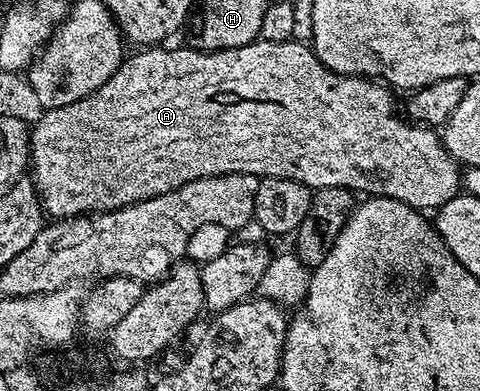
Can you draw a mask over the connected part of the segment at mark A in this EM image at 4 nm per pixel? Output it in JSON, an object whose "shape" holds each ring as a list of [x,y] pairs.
{"shape":[[[258,40],[246,46],[226,50],[198,50],[189,44],[177,46],[174,50],[164,50],[165,48],[164,45],[157,44],[152,48],[138,49],[136,51],[138,54],[133,54],[130,58],[128,55],[122,61],[121,67],[109,77],[107,84],[103,84],[93,94],[88,94],[86,98],[75,104],[46,110],[40,115],[42,118],[38,120],[37,127],[34,125],[31,130],[29,152],[31,170],[34,170],[32,173],[39,183],[39,197],[43,210],[50,219],[64,220],[89,216],[94,212],[122,210],[124,206],[177,190],[188,182],[194,182],[200,178],[217,178],[220,174],[255,174],[266,178],[294,178],[299,184],[308,186],[313,192],[332,186],[354,192],[366,190],[364,192],[366,195],[394,198],[422,212],[436,211],[437,207],[454,198],[462,189],[462,167],[449,154],[436,129],[406,120],[404,117],[401,119],[393,111],[394,91],[386,83],[360,74],[341,74],[340,71],[325,66],[318,60],[312,45],[296,40],[288,42]]]}

